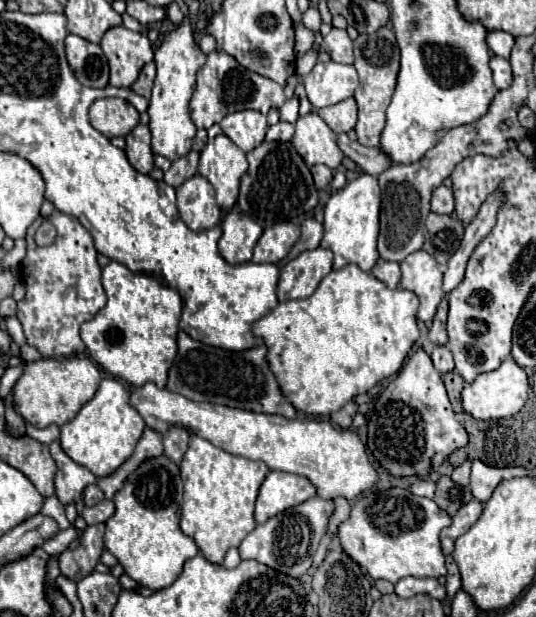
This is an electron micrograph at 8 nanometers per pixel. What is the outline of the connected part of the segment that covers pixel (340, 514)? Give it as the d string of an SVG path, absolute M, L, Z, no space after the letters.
M338 497L338 499L334 499L334 505L336 505L336 509L334 509L334 515L330 517L328 531L336 531L338 525L350 517L350 501L348 499Z

